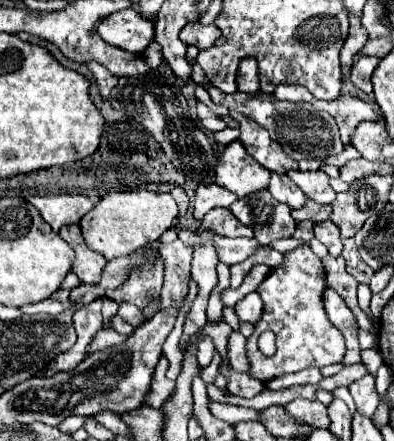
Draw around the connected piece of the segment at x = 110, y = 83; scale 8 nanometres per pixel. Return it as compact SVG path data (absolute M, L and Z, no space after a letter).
M89 62L87 68L93 72L95 76L95 82L97 82L97 88L99 88L99 94L101 98L109 98L109 92L115 88L117 84L117 76L111 76L111 72L107 72L107 68L103 68L101 64L97 62Z

